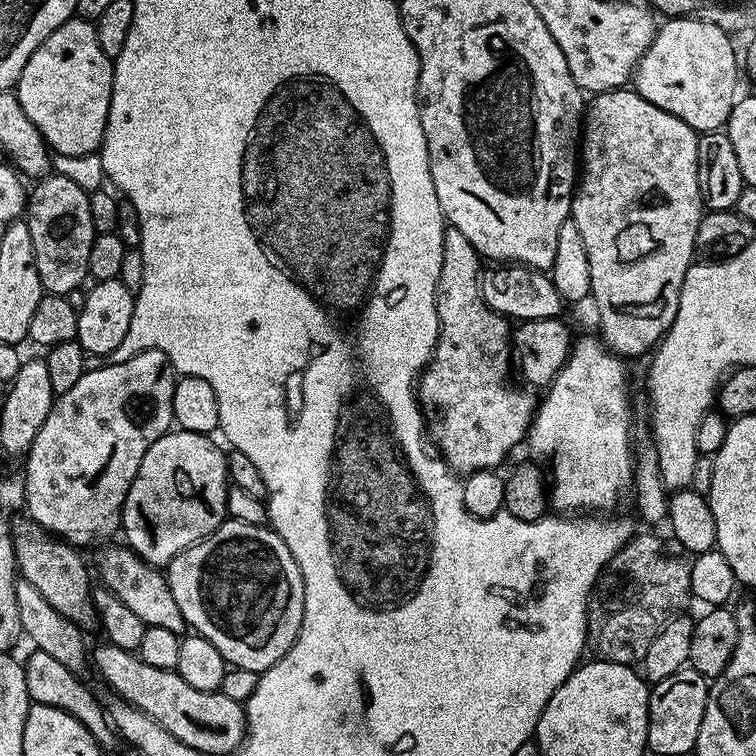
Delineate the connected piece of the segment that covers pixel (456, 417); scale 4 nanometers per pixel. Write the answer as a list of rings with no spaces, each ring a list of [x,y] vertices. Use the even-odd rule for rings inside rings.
[[[445,227],[442,270],[436,283],[440,333],[432,359],[418,377],[418,399],[430,417],[430,424],[436,427],[435,447],[448,467],[460,474],[483,468],[499,469],[499,464],[519,444],[521,447],[538,407],[537,397],[532,397],[527,387],[508,388],[508,359],[514,356],[514,332],[511,327],[508,329],[509,321],[484,300],[480,263],[482,257],[476,247],[458,229]]]

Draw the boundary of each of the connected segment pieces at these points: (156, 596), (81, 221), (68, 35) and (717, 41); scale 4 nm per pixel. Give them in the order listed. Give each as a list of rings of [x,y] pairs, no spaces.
[[[112,544],[100,552],[100,576],[103,587],[111,589],[138,618],[142,618],[145,626],[163,626],[166,630],[174,630],[177,634],[185,631],[182,610],[178,610],[178,602],[174,602],[174,594],[170,594],[167,575],[159,567],[147,564],[137,552],[127,546]]]
[[[49,174],[35,181],[36,189],[31,189],[26,200],[26,219],[30,226],[30,238],[34,238],[34,262],[38,266],[38,278],[42,282],[45,293],[54,296],[66,296],[67,292],[81,287],[89,279],[88,263],[90,262],[90,246],[96,237],[97,230],[90,218],[90,202],[88,193],[70,178],[57,174]]]
[[[73,18],[67,20],[50,38],[46,38],[30,54],[30,62],[22,70],[20,80],[14,89],[22,110],[26,110],[26,118],[38,126],[44,135],[49,149],[58,155],[90,155],[95,153],[104,141],[104,131],[110,110],[112,97],[112,69],[113,61],[98,46],[98,34],[93,21]]]
[[[668,18],[663,21],[656,29],[656,37],[652,40],[652,45],[646,50],[646,54],[636,65],[634,73],[634,90],[642,98],[646,98],[646,102],[650,102],[654,106],[658,106],[662,110],[666,110],[670,114],[674,114],[678,118],[682,118],[682,122],[689,124],[691,128],[695,128],[697,133],[721,131],[727,125],[730,114],[732,113],[732,105],[738,99],[738,91],[736,92],[736,64],[738,68],[738,56],[736,60],[736,52],[732,49],[733,37],[721,30],[718,26],[714,26],[705,20],[697,20],[695,18]]]

